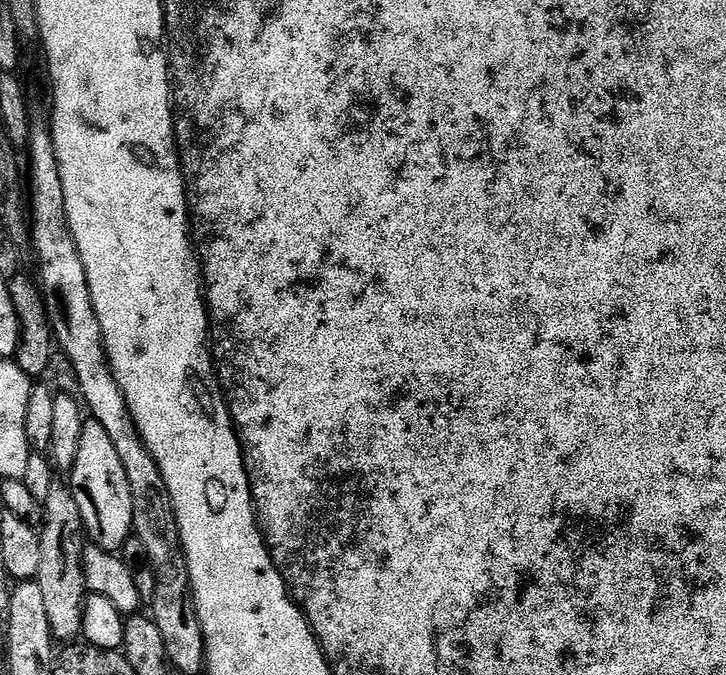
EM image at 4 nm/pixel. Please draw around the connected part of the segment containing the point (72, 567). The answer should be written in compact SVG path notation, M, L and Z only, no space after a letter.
M53 484L50 494L42 501L42 525L39 529L42 558L38 561L35 584L42 590L46 602L46 618L50 618L52 635L57 641L72 642L84 630L84 602L86 583L84 580L84 523L74 502L71 487Z

